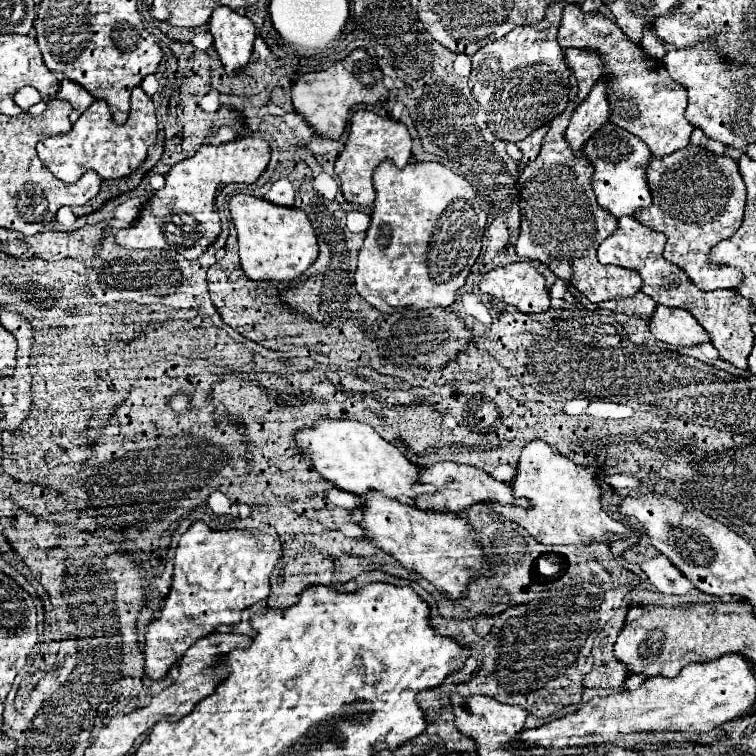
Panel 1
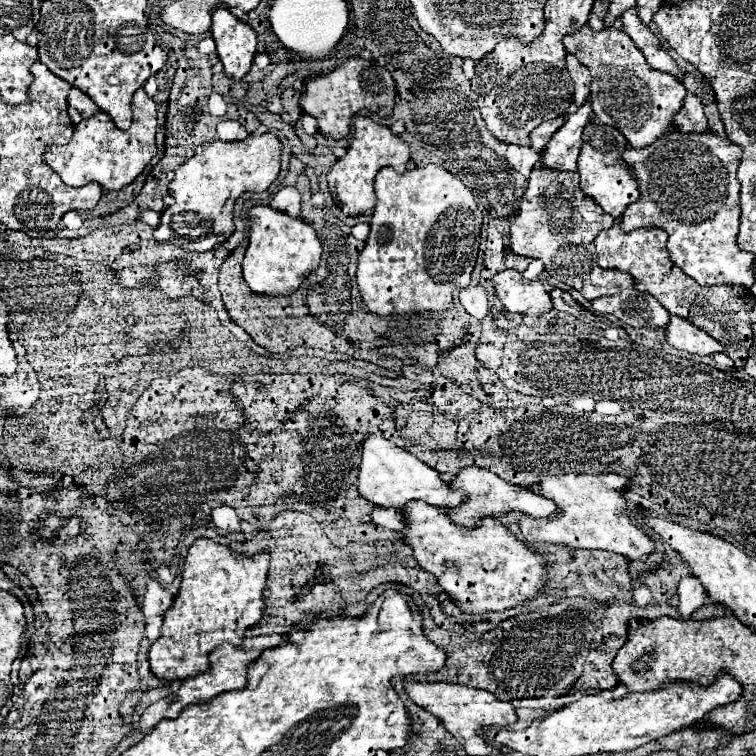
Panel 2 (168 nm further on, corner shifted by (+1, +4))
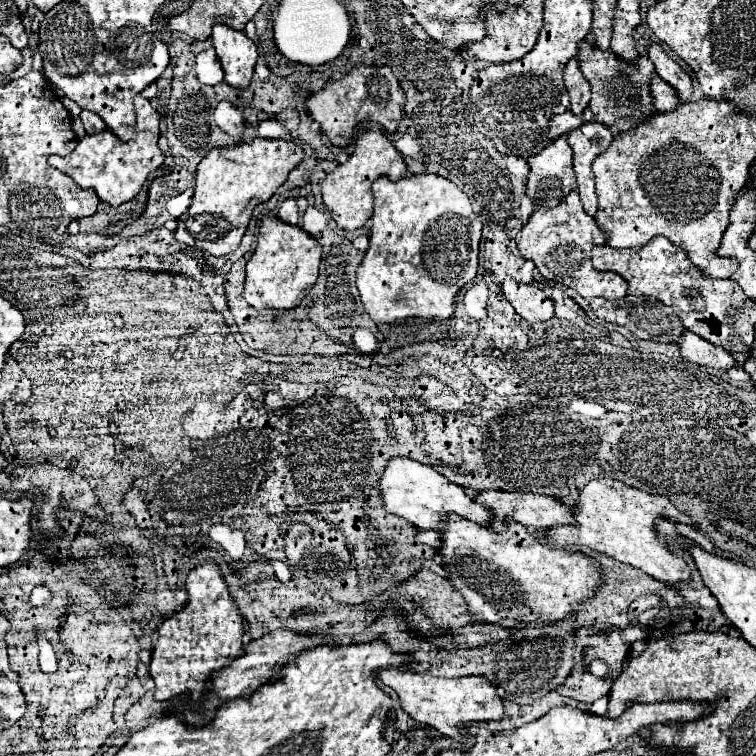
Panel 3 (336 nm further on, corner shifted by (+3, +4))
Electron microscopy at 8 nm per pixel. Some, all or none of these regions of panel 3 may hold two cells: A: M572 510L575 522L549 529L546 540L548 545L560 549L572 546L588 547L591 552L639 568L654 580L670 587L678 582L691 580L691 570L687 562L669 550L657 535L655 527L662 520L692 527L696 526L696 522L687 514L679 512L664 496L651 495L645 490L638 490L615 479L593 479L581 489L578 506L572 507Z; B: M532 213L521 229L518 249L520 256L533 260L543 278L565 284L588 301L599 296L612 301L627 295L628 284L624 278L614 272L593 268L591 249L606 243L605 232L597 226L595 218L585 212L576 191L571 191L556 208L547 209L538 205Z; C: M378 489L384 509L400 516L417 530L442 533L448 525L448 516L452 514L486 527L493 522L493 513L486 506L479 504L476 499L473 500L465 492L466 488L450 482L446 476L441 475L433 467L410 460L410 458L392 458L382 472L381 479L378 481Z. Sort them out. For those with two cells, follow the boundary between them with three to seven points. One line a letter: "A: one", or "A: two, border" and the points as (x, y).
A: one
B: one
C: one

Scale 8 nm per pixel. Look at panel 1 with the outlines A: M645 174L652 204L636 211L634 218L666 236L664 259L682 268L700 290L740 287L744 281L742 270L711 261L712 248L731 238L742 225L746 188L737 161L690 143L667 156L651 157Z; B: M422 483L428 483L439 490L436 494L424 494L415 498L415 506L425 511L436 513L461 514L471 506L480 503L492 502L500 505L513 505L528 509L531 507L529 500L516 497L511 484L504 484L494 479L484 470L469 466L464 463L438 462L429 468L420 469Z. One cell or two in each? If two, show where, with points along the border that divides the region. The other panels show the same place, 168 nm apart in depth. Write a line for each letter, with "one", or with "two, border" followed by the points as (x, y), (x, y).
A: one
B: one

